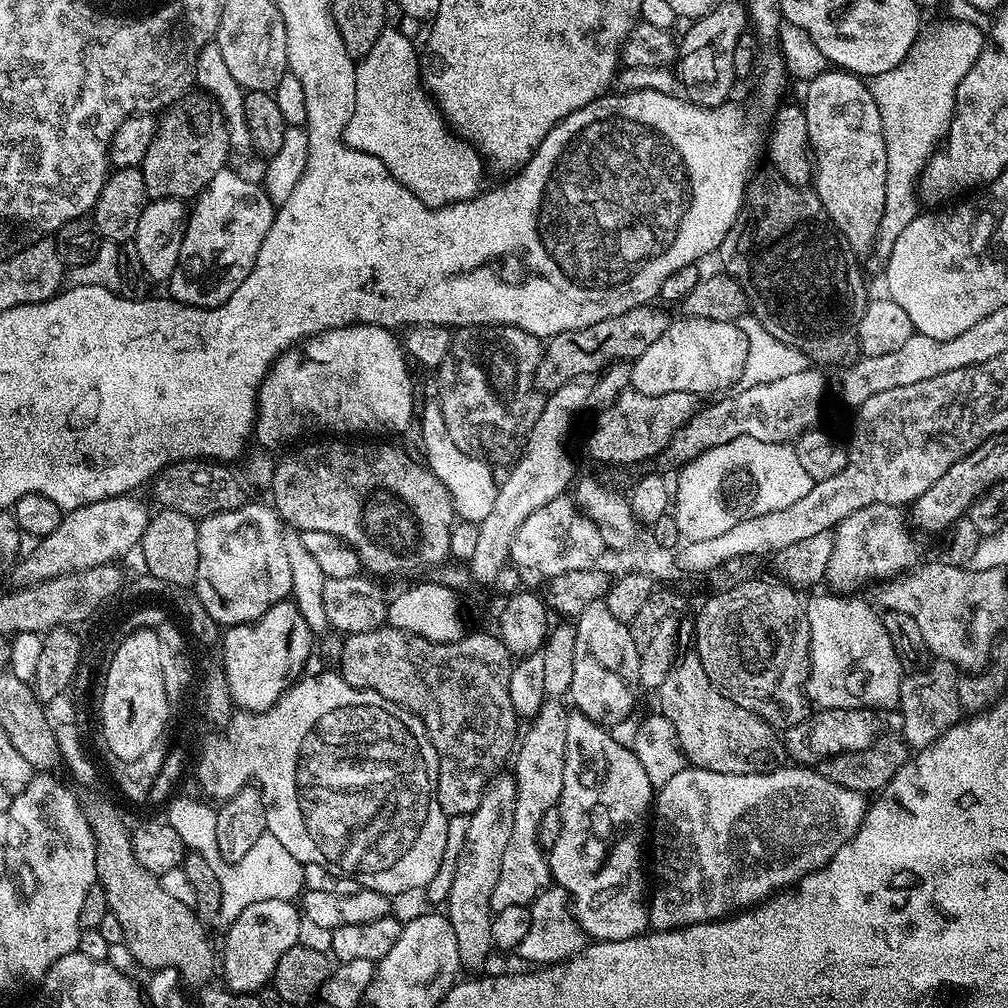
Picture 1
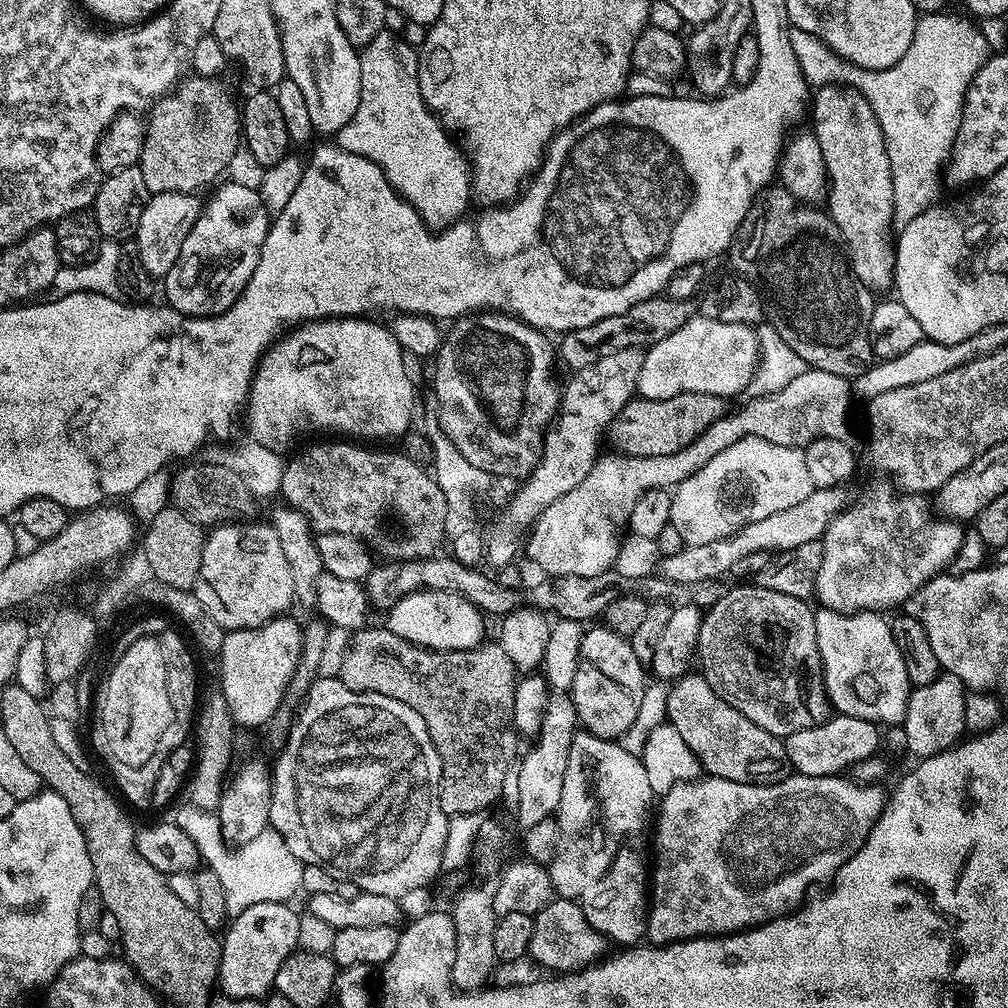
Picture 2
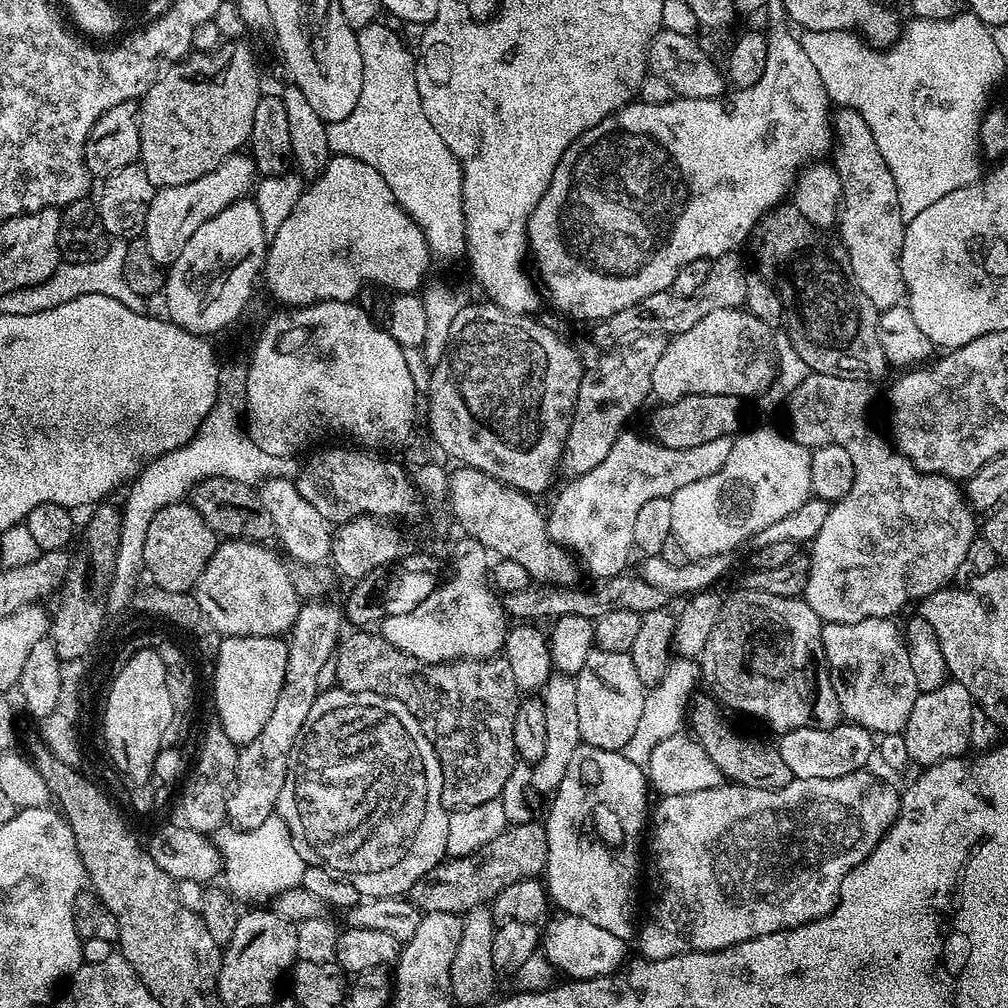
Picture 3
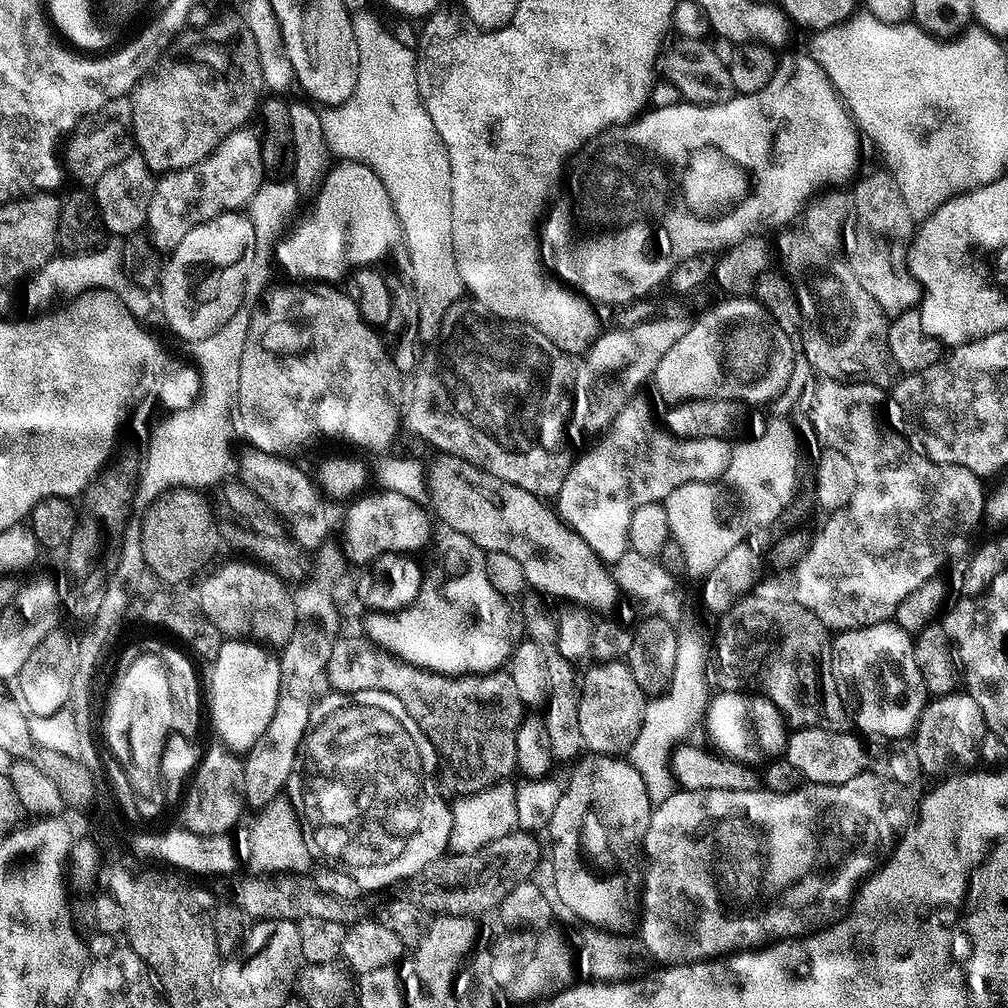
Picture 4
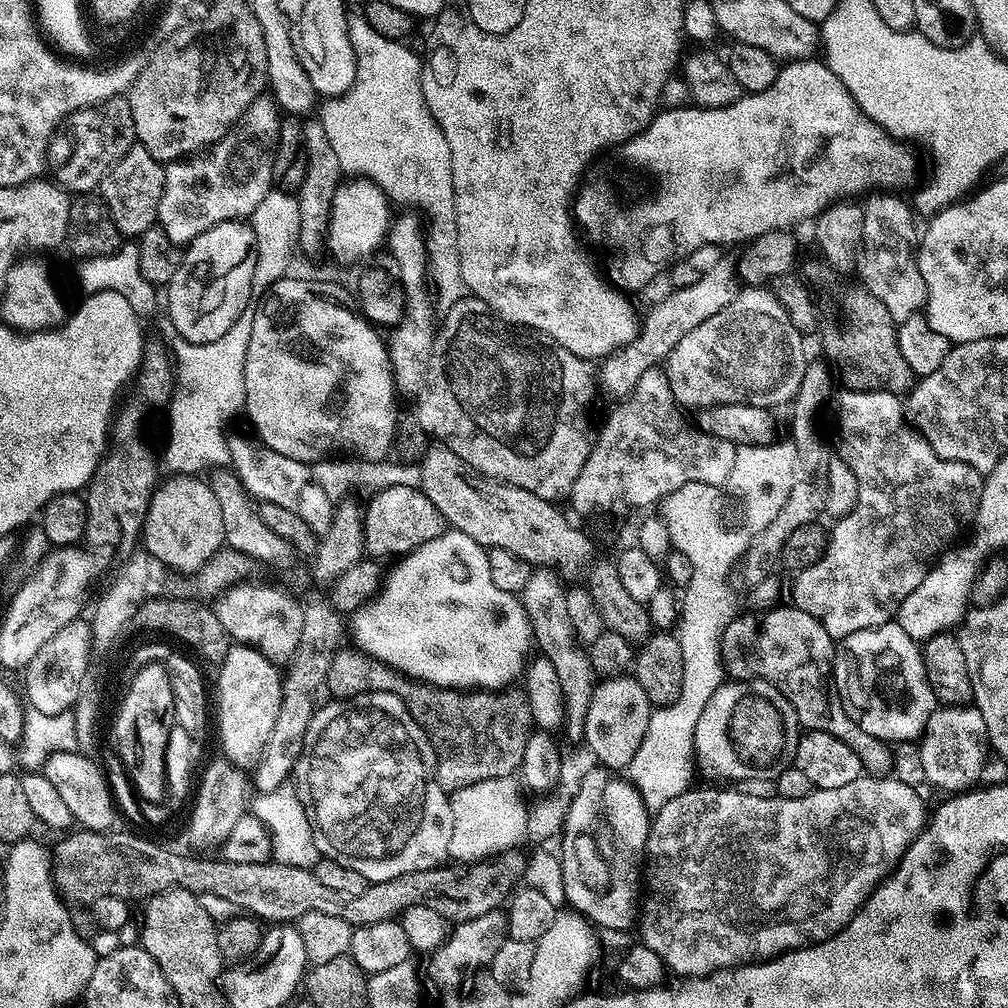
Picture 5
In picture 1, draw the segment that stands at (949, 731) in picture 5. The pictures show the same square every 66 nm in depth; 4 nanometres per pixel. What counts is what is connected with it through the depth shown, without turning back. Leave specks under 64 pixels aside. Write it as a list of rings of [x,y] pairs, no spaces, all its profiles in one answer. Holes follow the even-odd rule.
[[[933,659],[931,661],[932,665],[929,668],[921,667],[919,670],[921,672],[916,672],[913,674],[905,675],[904,680],[900,683],[900,703],[898,705],[898,713],[900,712],[900,728],[899,731],[902,733],[905,742],[907,742],[909,749],[919,750],[921,748],[929,748],[932,744],[936,743],[938,738],[942,738],[942,734],[946,734],[946,730],[950,730],[956,724],[961,723],[962,720],[962,709],[960,703],[958,702],[958,669],[954,667],[950,662],[945,660]]]

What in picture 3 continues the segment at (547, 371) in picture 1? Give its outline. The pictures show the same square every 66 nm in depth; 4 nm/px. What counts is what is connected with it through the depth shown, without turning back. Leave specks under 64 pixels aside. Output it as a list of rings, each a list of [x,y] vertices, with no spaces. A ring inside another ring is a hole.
[[[733,250],[715,257],[710,263],[710,274],[706,274],[706,282],[694,290],[692,296],[675,296],[671,290],[655,292],[650,298],[642,298],[634,306],[626,306],[626,310],[618,310],[614,315],[607,316],[599,321],[592,332],[592,340],[596,344],[608,344],[623,341],[642,332],[662,332],[675,334],[690,330],[694,322],[702,322],[706,314],[714,314],[714,310],[723,308],[735,308],[745,303],[750,287],[748,281],[748,268],[740,257],[739,251]]]

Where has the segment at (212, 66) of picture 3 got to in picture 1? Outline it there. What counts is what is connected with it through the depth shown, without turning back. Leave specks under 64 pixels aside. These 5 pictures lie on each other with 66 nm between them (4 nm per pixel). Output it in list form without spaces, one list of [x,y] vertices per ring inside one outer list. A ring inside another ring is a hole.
[[[185,95],[159,117],[156,136],[144,155],[144,185],[152,200],[195,197],[214,174],[225,171],[230,147],[221,115],[207,95],[192,95]]]

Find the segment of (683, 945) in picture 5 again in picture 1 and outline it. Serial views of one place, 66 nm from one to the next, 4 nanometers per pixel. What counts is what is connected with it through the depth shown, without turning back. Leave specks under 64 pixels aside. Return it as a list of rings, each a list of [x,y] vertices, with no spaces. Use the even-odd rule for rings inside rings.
[[[686,766],[674,775],[670,781],[658,788],[654,796],[654,815],[650,820],[650,899],[648,901],[648,923],[657,932],[669,932],[675,928],[685,928],[695,924],[710,924],[713,920],[722,920],[741,910],[755,909],[757,904],[791,889],[800,883],[803,876],[808,876],[822,867],[835,852],[852,841],[856,831],[862,826],[869,801],[865,793],[846,790],[838,786],[823,771],[812,766],[781,766],[773,772],[762,774],[718,774],[705,768]]]

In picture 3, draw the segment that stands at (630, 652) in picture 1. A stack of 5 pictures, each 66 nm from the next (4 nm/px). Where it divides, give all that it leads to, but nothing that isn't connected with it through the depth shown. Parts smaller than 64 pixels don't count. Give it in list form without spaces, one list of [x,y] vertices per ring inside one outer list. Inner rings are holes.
[[[593,650],[586,654],[584,665],[574,676],[578,690],[578,730],[581,741],[602,750],[619,752],[634,738],[638,722],[642,722],[642,706],[646,685],[638,678],[634,662],[627,652]]]

